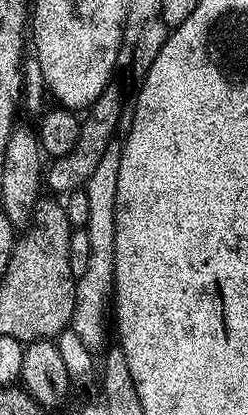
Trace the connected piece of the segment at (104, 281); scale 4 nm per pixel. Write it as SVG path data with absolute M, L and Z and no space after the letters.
M112 142L108 150L104 150L100 163L96 165L96 170L92 170L92 178L88 178L88 182L84 185L89 203L88 226L85 229L88 234L88 242L92 245L92 259L88 264L88 270L84 270L84 274L76 277L76 310L72 328L91 350L101 349L107 343L105 342L106 314L108 318L108 309L111 307L114 293L116 186L120 179L121 153L121 143Z

